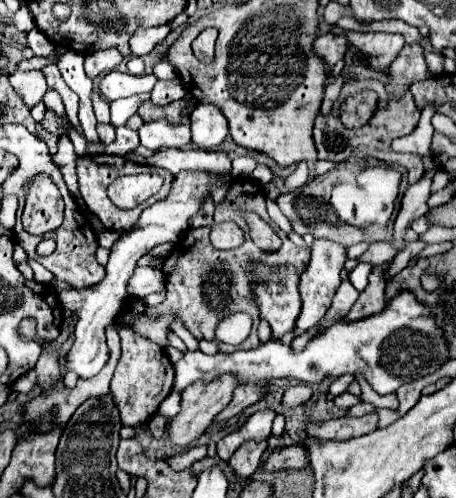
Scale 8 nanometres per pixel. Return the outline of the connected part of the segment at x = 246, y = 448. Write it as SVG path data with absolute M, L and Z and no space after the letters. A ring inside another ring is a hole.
M245 442L241 444L235 454L229 458L229 466L241 480L247 480L261 464L261 454L265 452L267 442Z

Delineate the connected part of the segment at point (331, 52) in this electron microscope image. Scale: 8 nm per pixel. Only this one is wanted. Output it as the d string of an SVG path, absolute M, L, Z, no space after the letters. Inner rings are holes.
M321 32L319 38L315 40L315 52L329 64L335 66L347 52L349 48L349 38L343 34L333 34L333 32Z

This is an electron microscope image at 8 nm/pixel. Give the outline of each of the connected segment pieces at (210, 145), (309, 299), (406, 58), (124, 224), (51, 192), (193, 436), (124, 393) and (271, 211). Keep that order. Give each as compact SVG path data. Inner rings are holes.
M197 104L191 112L191 142L203 150L217 148L229 134L227 120L213 104Z
M315 240L313 242L311 264L301 274L301 282L299 282L299 292L301 292L303 308L301 308L301 314L297 318L297 326L295 326L297 334L303 334L311 326L315 326L319 322L319 318L327 312L327 308L331 304L331 298L333 298L337 286L341 284L339 272L343 270L345 260L347 260L347 248L341 248L341 244L331 244L331 240Z
M405 44L405 48L389 66L389 82L385 88L391 96L401 96L401 92L407 92L411 84L423 78L435 78L423 60L423 48L419 44Z
M87 154L87 156L81 156L81 158L77 160L77 176L79 176L81 196L83 196L85 204L87 204L87 208L89 208L89 210L101 220L101 224L103 224L105 228L109 228L109 230L111 230L111 228L113 228L113 230L127 230L127 228L131 228L131 226L137 222L139 214L141 214L145 208L149 208L151 204L163 200L163 198L169 194L169 188L171 188L171 182L173 182L173 174L169 174L169 172L163 170L163 168L155 168L155 166L147 166L147 164L135 164L135 162L131 162L131 160L123 158L123 156L109 156L109 154L93 154L93 156ZM141 172L157 172L159 176L165 178L163 188L161 188L161 196L151 196L149 200L145 200L145 204L139 204L139 206L133 208L133 210L117 208L117 206L109 200L109 196L107 196L109 184L111 184L117 176L141 174Z
M39 174L33 182L25 184L26 203L22 214L23 228L31 234L45 234L49 230L55 230L64 219L64 202L57 190L57 186L51 182L47 174Z
M223 376L213 382L195 382L193 388L187 388L181 394L181 410L177 416L173 416L167 424L167 434L171 442L179 442L179 446L189 446L193 440L197 440L201 434L205 434L207 426L213 422L213 418L229 404L233 390L239 386L239 382L233 376Z
M113 324L113 326L121 338L121 358L117 362L117 368L111 380L111 396L119 412L119 420L123 426L135 426L139 422L149 422L159 402L171 392L173 376L175 376L173 364L165 348L161 348L159 344L135 334L125 324Z
M268 199L268 200L269 200L268 203L271 204L270 205L271 207L269 207L267 205L267 212L270 216L270 218L273 220L273 222L275 222L280 227L280 229L285 231L286 234L289 234L292 231L291 223L283 215L281 210L277 207L277 204L274 203L274 205L272 205L272 201L270 199ZM272 206L274 206L274 207L272 207Z

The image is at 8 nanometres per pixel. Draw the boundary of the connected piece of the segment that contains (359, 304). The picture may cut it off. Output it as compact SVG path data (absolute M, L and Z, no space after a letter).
M375 266L369 274L369 284L367 288L359 294L357 302L353 304L353 308L349 310L349 314L345 316L345 320L361 320L367 318L375 312L381 312L385 306L385 280L383 280L383 272L381 266Z

